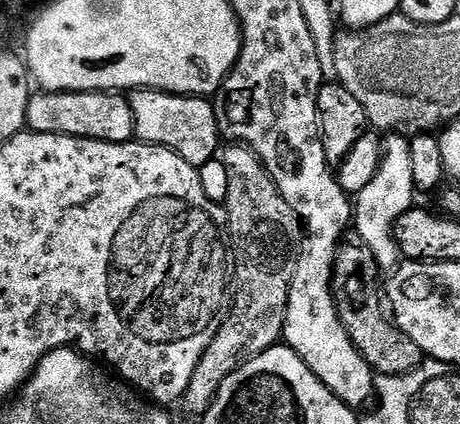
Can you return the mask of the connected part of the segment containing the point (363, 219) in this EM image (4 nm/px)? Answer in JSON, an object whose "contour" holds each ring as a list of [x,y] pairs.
{"contour":[[[391,136],[386,139],[383,148],[381,168],[377,168],[377,176],[365,184],[365,188],[353,202],[353,230],[354,233],[369,244],[376,264],[380,271],[394,272],[401,265],[399,245],[395,239],[395,225],[407,210],[416,205],[415,181],[413,180],[413,160],[409,157],[410,141],[403,136]]]}

